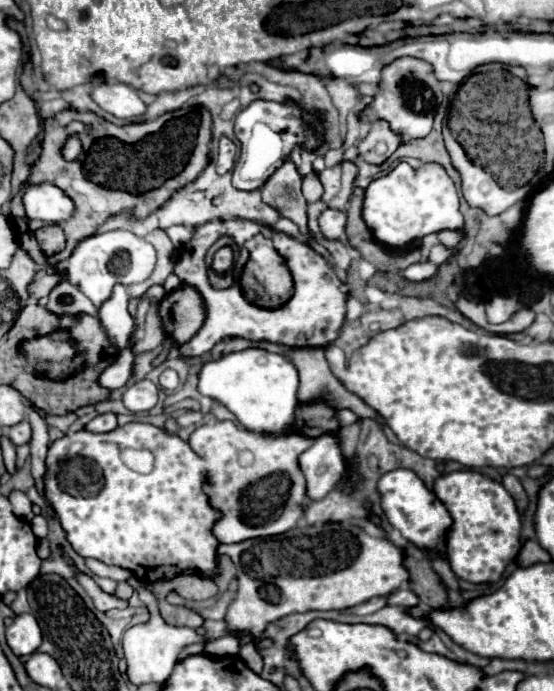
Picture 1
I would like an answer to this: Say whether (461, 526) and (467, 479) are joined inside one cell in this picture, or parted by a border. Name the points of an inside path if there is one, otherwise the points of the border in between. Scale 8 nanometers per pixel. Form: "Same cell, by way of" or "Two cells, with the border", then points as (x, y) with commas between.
Same cell, by way of (458, 516)

